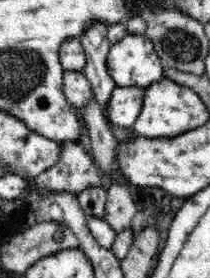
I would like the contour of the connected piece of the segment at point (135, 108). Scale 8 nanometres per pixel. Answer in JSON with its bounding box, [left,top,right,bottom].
[107,86,145,127]

